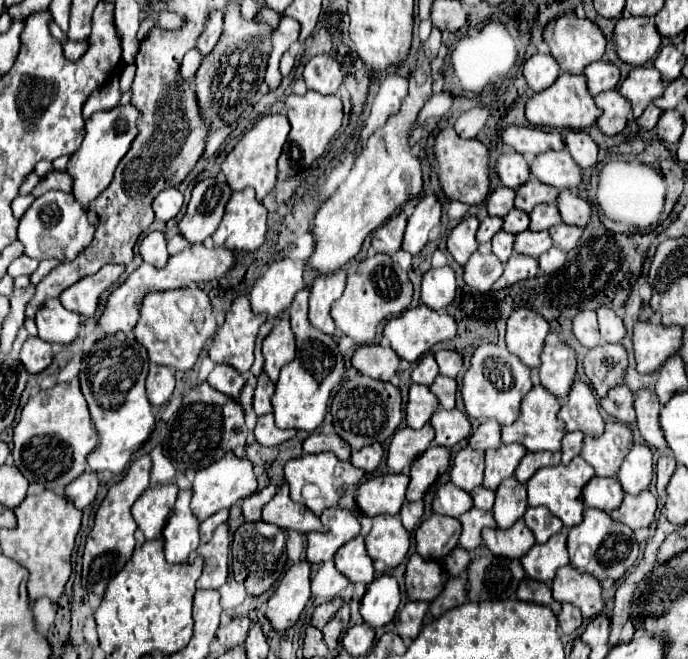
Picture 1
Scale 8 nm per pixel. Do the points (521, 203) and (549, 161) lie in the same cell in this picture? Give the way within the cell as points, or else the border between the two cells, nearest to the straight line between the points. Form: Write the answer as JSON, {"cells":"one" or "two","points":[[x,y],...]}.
{"cells":"two","points":[[532,176],[536,177],[538,180],[540,180],[540,182],[548,184],[548,186],[553,186],[554,188],[557,188],[559,191]]}

